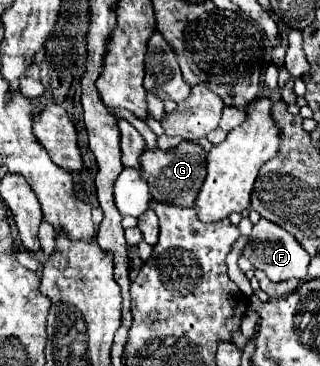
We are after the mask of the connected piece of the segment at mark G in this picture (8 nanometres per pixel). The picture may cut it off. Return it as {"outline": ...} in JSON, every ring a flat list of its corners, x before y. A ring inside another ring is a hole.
{"outline":[[191,140,181,142,179,146,171,148,171,150,161,150,161,148,145,148,139,156,145,180,149,182,149,190,151,196,161,202,161,204,173,204,173,206,193,206,195,198,203,186,205,180,205,150]]}

